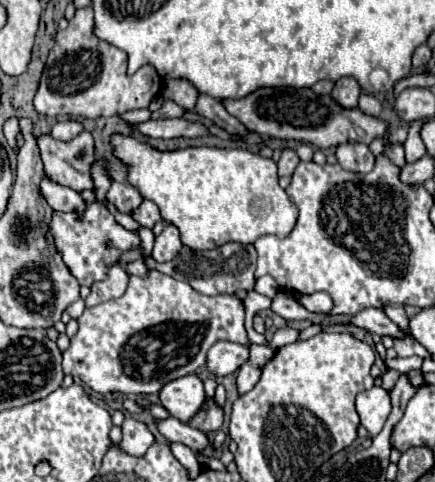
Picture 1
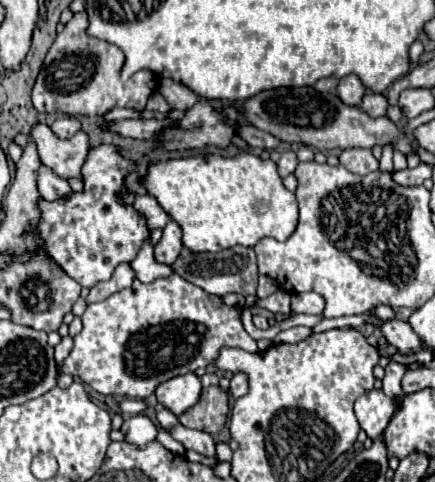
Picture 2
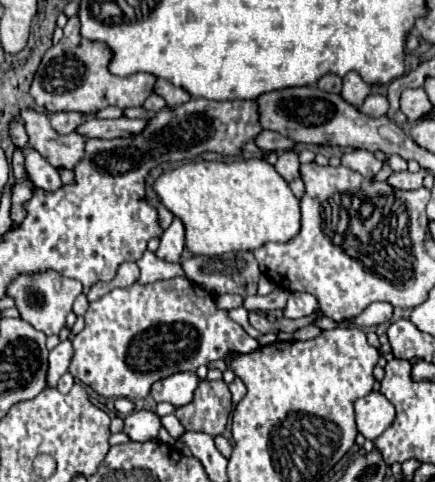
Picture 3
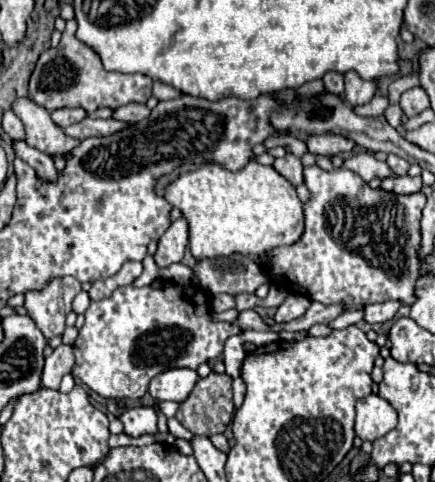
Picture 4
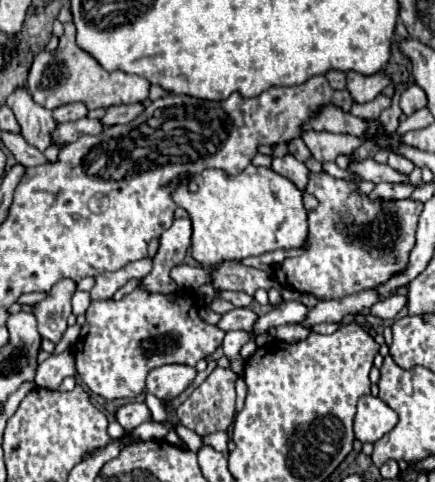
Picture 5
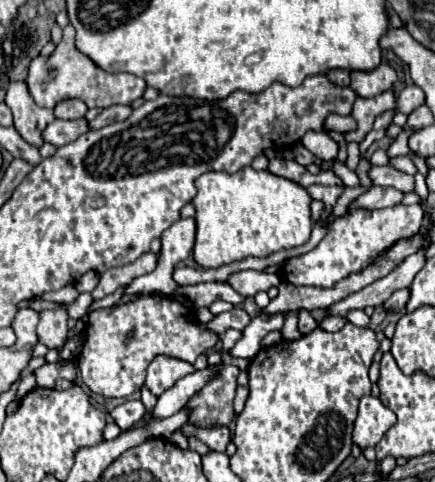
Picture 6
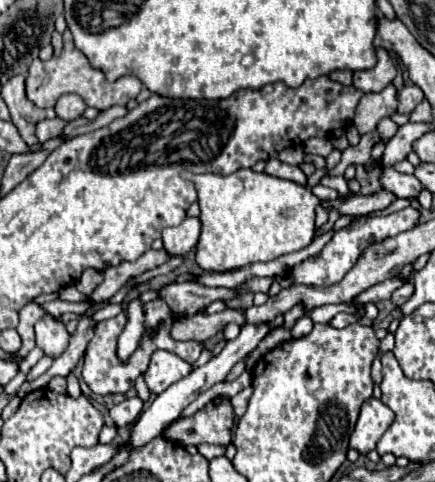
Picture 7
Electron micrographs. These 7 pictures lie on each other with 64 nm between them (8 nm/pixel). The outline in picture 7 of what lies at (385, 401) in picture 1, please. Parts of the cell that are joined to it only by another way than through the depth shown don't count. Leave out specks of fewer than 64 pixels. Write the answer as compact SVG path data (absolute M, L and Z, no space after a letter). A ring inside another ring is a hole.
M370 398L362 404L356 428L350 436L350 448L356 448L360 454L368 454L376 448L382 434L394 422L394 412L376 398Z

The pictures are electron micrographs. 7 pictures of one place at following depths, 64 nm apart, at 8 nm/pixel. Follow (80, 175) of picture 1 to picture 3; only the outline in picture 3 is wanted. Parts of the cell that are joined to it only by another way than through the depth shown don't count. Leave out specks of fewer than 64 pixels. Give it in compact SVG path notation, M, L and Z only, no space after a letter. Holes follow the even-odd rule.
M24 110L22 122L28 132L28 146L32 146L36 152L40 152L56 170L74 170L76 164L84 156L84 136L78 132L72 132L68 136L60 136L52 126L48 116Z

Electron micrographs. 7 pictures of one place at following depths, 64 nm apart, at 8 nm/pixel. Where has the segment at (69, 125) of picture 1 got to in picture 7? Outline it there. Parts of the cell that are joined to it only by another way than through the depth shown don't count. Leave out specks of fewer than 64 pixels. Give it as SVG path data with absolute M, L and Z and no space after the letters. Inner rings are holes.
M64 94L64 96L56 102L56 114L58 114L58 118L62 118L62 120L66 120L66 122L80 118L80 116L84 114L84 110L86 110L86 104L84 104L84 100L82 100L80 96L76 96L76 94Z

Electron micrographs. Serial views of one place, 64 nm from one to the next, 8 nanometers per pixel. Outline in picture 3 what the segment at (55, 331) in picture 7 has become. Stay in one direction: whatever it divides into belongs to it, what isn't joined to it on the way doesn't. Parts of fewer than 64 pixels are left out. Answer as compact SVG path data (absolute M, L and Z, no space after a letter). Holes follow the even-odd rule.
M54 270L46 272L32 272L32 274L18 274L6 288L4 296L14 298L20 318L32 324L36 330L44 332L46 336L58 334L66 324L66 314L72 312L72 302L76 296L82 294L82 284L78 280L66 278Z

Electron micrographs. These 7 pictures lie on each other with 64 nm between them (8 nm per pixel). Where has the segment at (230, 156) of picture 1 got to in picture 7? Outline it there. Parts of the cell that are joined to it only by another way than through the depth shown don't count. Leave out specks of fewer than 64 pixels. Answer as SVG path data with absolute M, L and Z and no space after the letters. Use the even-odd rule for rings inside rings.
M242 168L234 174L194 176L200 204L200 240L196 262L206 272L226 272L252 262L268 262L282 254L302 250L314 240L314 208L322 204L296 182Z

